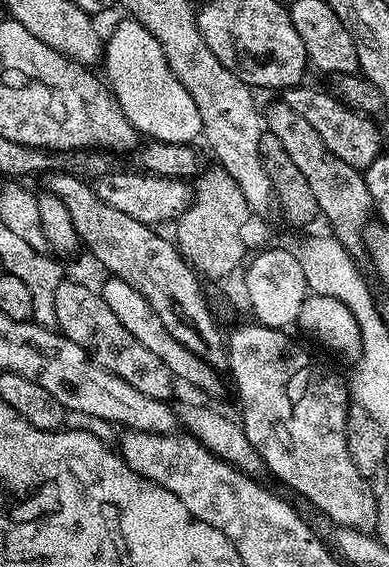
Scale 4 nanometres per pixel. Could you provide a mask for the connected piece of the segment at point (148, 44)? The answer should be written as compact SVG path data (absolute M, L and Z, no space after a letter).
M123 17L112 29L111 36L106 36L101 63L107 66L105 82L118 101L121 113L125 113L140 136L154 142L185 144L194 144L200 138L201 113L197 113L197 105L193 105L193 97L189 97L185 85L173 77L165 53L157 45L157 37L145 25Z

